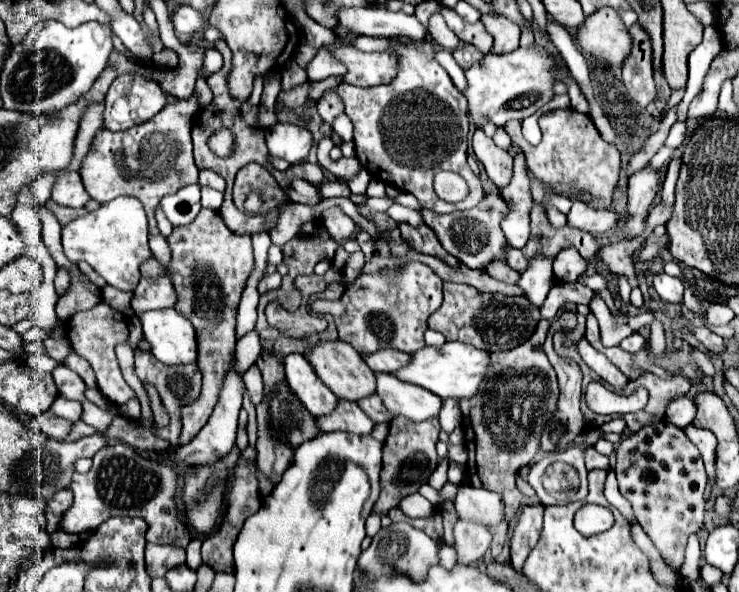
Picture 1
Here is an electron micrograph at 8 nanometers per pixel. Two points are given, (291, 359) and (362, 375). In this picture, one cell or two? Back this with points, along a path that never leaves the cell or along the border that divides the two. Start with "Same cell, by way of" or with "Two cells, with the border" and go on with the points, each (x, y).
Two cells, with the border (305, 353), (319, 379), (339, 399)

